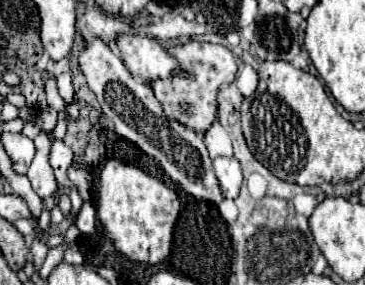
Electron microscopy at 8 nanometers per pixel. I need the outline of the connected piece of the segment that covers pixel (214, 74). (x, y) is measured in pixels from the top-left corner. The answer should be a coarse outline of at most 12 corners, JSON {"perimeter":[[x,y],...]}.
{"perimeter":[[187,41],[169,53],[191,77],[155,81],[165,115],[197,133],[215,121],[217,89],[237,57]]}

